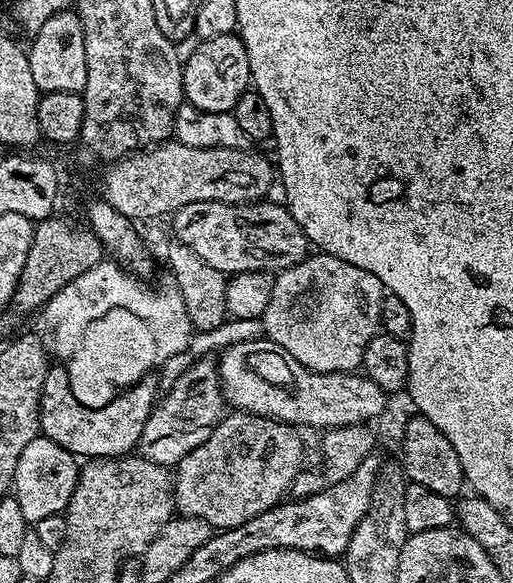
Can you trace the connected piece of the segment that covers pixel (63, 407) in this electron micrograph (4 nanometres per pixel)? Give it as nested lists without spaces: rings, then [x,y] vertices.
[[[62,365],[50,367],[45,376],[45,388],[39,405],[39,429],[42,437],[53,440],[70,454],[83,460],[92,458],[118,458],[132,453],[139,445],[139,437],[157,405],[154,377],[148,376],[126,390],[116,394],[105,408],[86,410],[73,396],[69,376]]]

